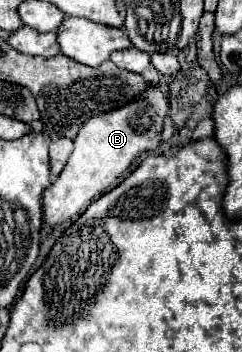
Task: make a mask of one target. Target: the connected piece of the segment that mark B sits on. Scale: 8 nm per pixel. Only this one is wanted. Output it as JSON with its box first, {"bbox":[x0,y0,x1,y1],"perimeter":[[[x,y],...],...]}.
{"bbox":[43,86,169,228],"perimeter":[[[149,86],[143,90],[143,96],[135,98],[133,102],[89,118],[75,138],[75,150],[69,156],[63,172],[43,194],[45,224],[55,228],[65,222],[73,222],[73,218],[79,218],[79,214],[85,212],[93,200],[115,188],[123,180],[123,172],[141,152],[155,150],[159,146],[163,118],[167,112],[169,92],[163,92],[159,86]]]}

